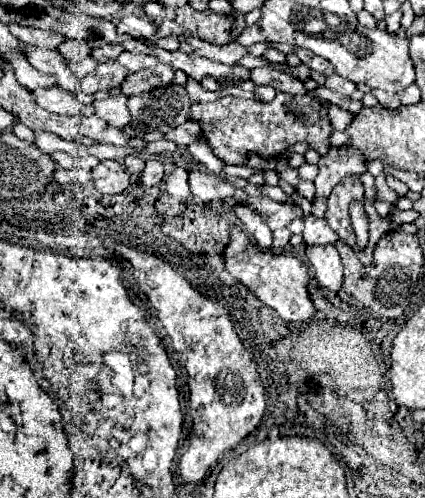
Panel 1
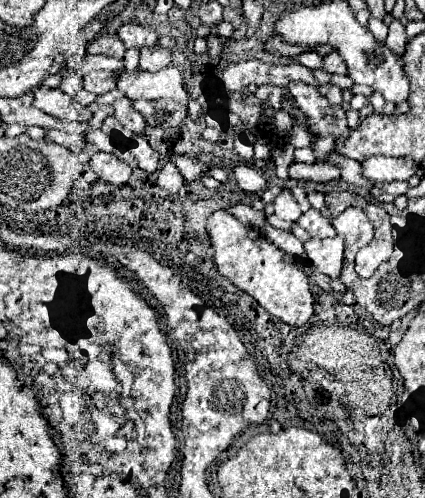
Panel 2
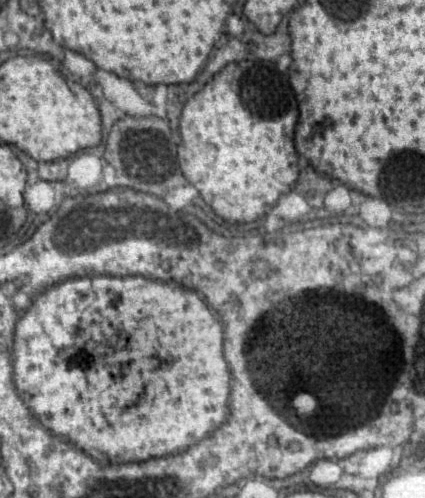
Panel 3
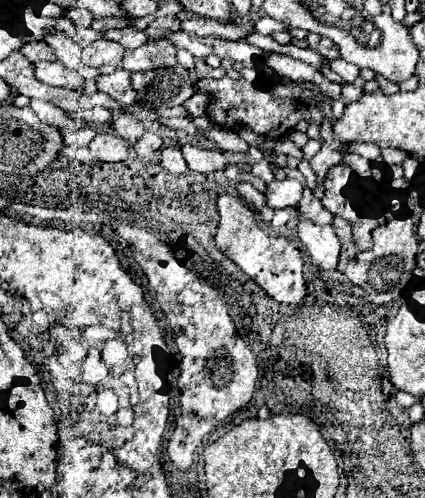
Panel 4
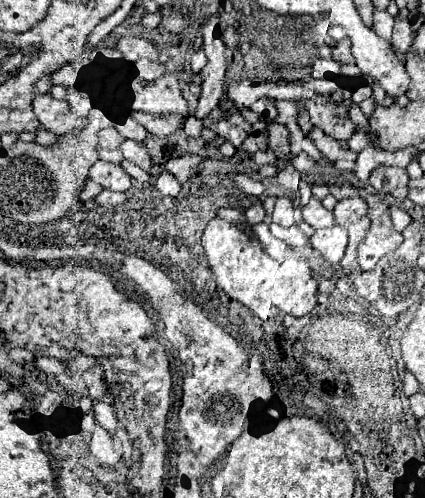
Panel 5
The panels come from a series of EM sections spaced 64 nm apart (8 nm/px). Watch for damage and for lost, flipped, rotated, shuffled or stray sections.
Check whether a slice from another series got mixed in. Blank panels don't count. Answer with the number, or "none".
3

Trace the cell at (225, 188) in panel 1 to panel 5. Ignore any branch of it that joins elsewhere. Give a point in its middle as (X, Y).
(186, 167)

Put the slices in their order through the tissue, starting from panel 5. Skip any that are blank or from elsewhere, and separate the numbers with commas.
5, 2, 4, 1

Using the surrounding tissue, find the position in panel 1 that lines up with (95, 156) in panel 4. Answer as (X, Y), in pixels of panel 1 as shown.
(97, 182)

